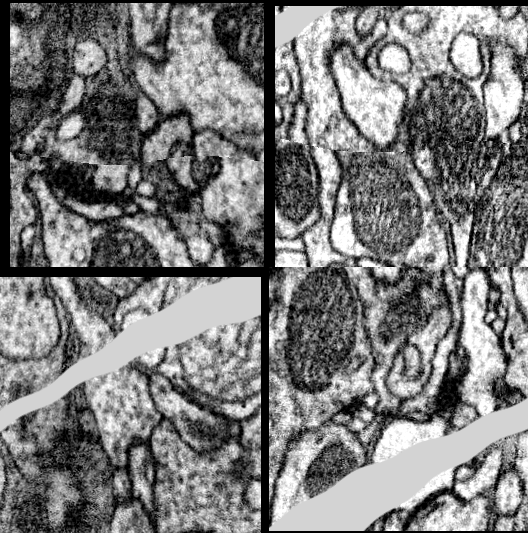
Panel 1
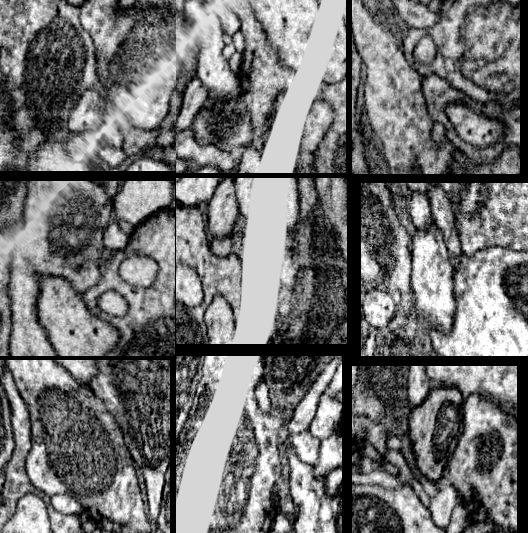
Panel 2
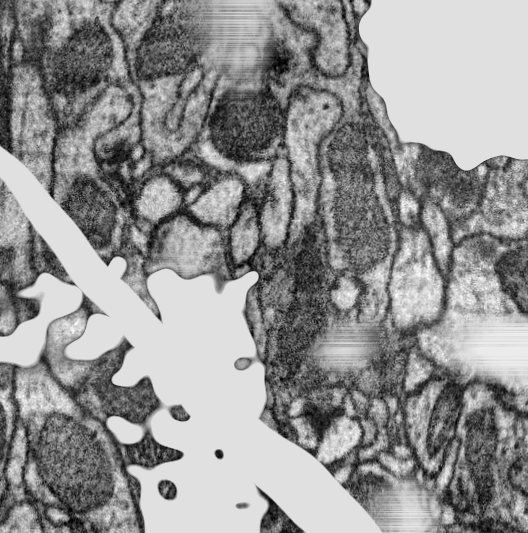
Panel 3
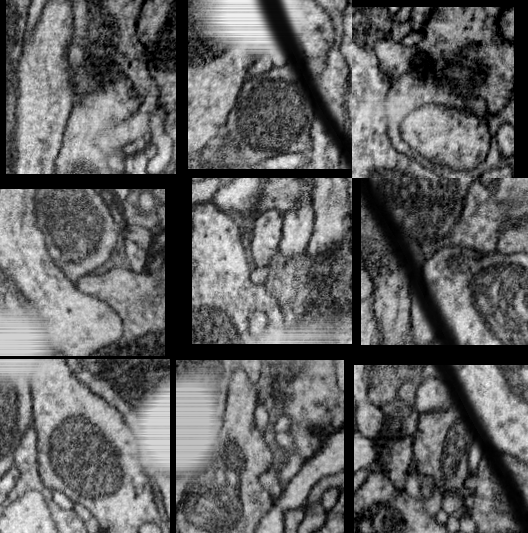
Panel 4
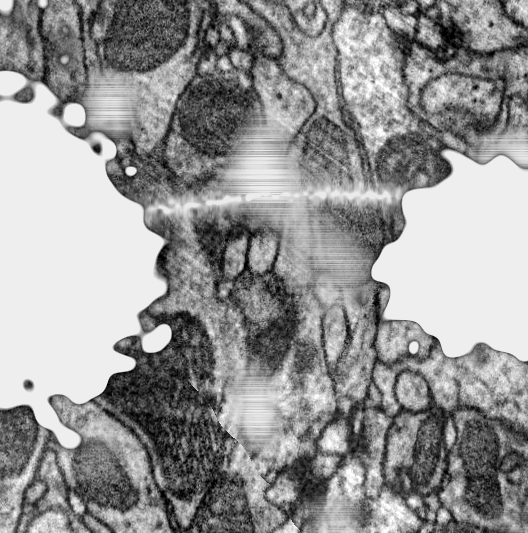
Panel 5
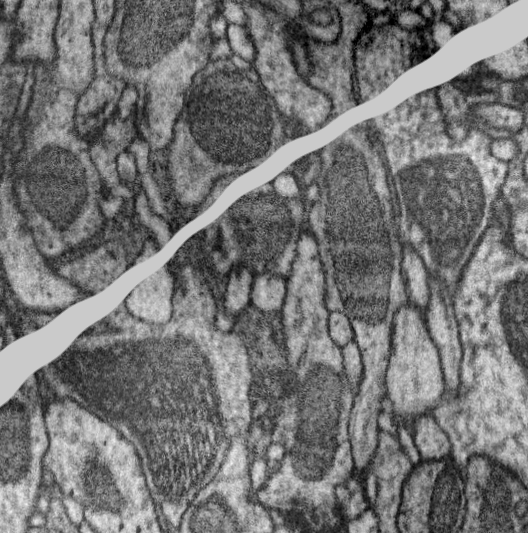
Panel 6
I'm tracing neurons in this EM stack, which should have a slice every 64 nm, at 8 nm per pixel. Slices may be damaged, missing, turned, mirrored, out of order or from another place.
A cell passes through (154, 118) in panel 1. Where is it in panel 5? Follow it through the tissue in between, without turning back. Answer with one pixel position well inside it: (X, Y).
(413, 393)

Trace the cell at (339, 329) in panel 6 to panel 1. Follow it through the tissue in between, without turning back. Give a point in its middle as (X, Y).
(89, 58)

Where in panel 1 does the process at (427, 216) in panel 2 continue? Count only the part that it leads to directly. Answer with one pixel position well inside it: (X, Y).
(122, 482)

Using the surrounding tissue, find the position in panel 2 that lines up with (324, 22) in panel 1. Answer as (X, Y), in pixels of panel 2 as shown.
(41, 267)

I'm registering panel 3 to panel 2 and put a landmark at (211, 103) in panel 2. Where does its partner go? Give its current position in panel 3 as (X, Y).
(235, 105)

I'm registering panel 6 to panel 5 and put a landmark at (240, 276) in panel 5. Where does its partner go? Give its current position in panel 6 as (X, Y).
(247, 302)

